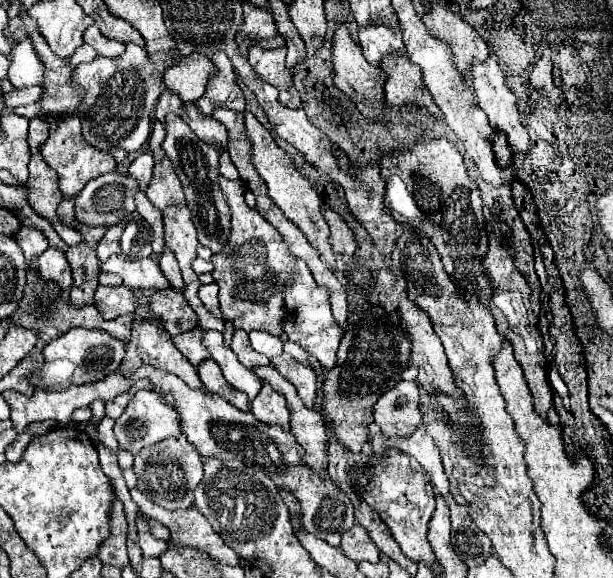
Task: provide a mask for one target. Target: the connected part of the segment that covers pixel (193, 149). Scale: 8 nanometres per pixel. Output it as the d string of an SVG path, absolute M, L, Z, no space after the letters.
M176 114L166 116L166 138L162 142L162 150L172 160L172 166L182 182L188 208L192 212L192 222L198 230L198 242L218 254L226 240L230 238L230 210L224 200L224 194L218 184L218 156L220 150L216 146L204 144L190 126Z

